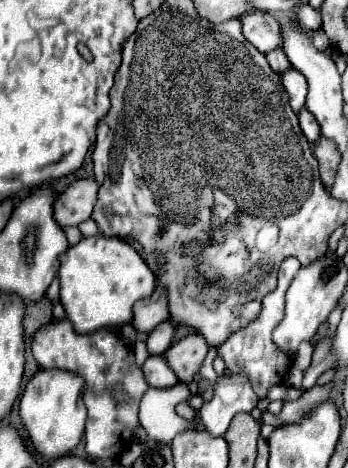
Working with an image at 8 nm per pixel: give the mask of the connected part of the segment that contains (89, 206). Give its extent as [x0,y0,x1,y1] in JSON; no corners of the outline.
[54,177,98,227]

